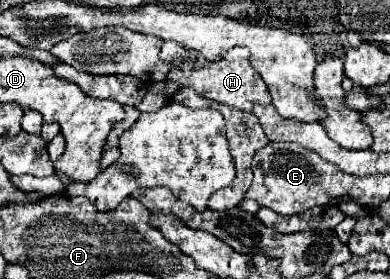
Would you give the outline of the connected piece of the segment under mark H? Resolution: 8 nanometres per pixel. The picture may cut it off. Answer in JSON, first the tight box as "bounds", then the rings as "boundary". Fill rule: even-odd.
{"bounds":[160,40,270,112],"boundary":[[[166,40],[164,46],[162,46],[160,56],[164,60],[168,58],[166,56],[168,50],[174,52],[170,58],[176,58],[176,56],[182,58],[182,62],[172,64],[172,68],[166,76],[168,80],[172,80],[180,86],[188,86],[208,100],[216,100],[216,102],[222,102],[222,104],[228,104],[228,106],[234,106],[234,108],[246,110],[246,112],[250,112],[254,104],[262,104],[262,106],[270,104],[270,92],[268,92],[264,80],[260,78],[260,74],[252,68],[252,64],[248,60],[248,56],[250,56],[248,48],[230,48],[228,52],[222,54],[220,60],[214,60],[214,62],[208,62],[202,56],[196,56],[196,54],[192,56],[184,46],[180,46],[172,40]]]}

